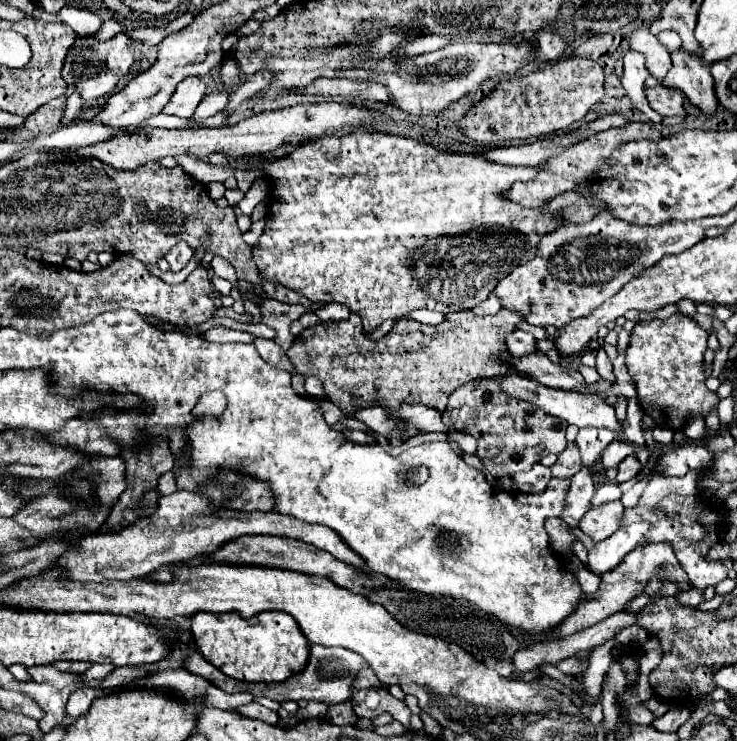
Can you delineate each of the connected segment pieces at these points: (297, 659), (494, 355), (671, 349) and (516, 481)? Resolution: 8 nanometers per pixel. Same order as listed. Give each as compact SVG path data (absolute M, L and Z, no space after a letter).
M279 611L262 612L251 619L243 619L237 613L195 613L191 617L191 633L201 655L211 665L233 679L251 683L285 681L305 667L309 655L309 641L301 637L297 621Z
M501 309L497 315L479 317L471 311L457 311L447 315L449 321L439 323L435 327L423 325L413 319L401 319L393 325L393 329L381 337L379 341L371 341L365 337L361 319L351 313L349 319L337 323L317 323L315 327L305 329L301 335L295 337L287 357L291 359L295 371L303 377L315 375L323 387L329 401L333 401L347 417L355 415L357 407L373 407L381 405L387 411L399 411L403 403L407 405L427 405L431 409L443 411L447 407L447 397L453 389L461 387L465 381L481 375L505 375L511 371L507 361L501 361L501 353L507 353L505 337L517 329L517 323L525 321L525 317L511 309Z
M675 313L673 317L661 321L639 321L631 333L627 347L627 369L637 389L637 399L645 415L649 415L657 425L671 425L673 413L681 421L693 417L707 417L717 409L719 397L709 391L703 375L703 353L707 351L707 331L703 331L697 321L689 315Z
M537 463L537 465L533 465L531 471L511 475L511 481L513 481L513 487L517 491L535 493L535 491L545 489L545 485L549 483L549 477L551 477L551 469L545 467L545 465L541 465L541 463Z

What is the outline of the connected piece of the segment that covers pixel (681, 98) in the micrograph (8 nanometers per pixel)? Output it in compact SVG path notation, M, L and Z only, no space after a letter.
M657 85L647 91L647 101L649 105L659 113L659 115L679 115L687 117L685 109L685 93L681 89L669 89L663 85Z

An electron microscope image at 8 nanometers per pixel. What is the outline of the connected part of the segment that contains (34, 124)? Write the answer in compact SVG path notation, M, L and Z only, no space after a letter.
M61 95L49 103L45 103L43 107L39 107L35 113L31 113L25 119L25 127L29 127L31 131L39 133L55 133L61 125L61 117L65 113L65 105L67 105L67 97Z

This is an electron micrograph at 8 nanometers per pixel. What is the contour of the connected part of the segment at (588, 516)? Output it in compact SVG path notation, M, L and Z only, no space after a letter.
M611 501L611 503L605 503L605 505L593 507L581 519L581 529L595 543L599 543L599 541L611 537L621 527L621 513L623 513L621 501Z

